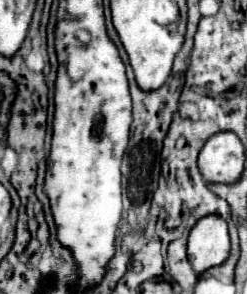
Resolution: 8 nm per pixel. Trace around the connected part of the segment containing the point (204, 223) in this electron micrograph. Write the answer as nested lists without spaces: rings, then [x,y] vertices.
[[[207,215],[189,233],[187,255],[193,271],[203,275],[215,265],[223,265],[229,257],[229,233],[225,219]]]

